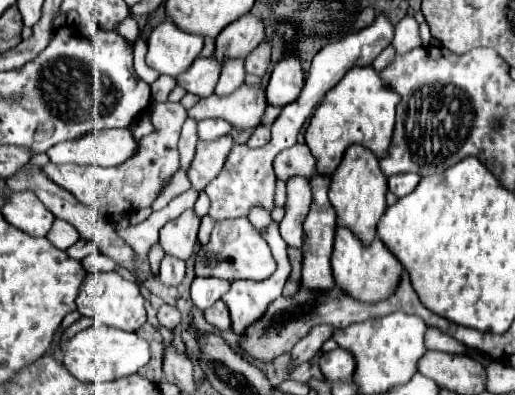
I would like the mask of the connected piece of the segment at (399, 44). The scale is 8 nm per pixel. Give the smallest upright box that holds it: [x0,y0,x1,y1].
[392,17,420,53]

